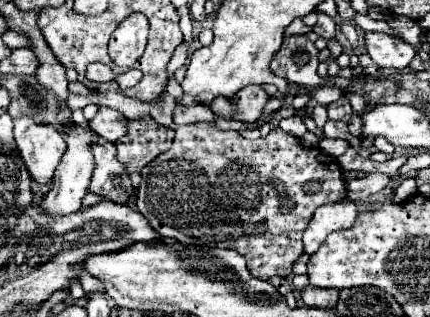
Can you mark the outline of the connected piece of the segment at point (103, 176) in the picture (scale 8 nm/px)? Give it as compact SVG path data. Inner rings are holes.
M98 137L90 151L96 159L96 167L92 173L92 183L88 191L100 193L104 199L114 203L126 203L128 197L134 193L130 177L124 173L124 165L116 161L116 145Z

